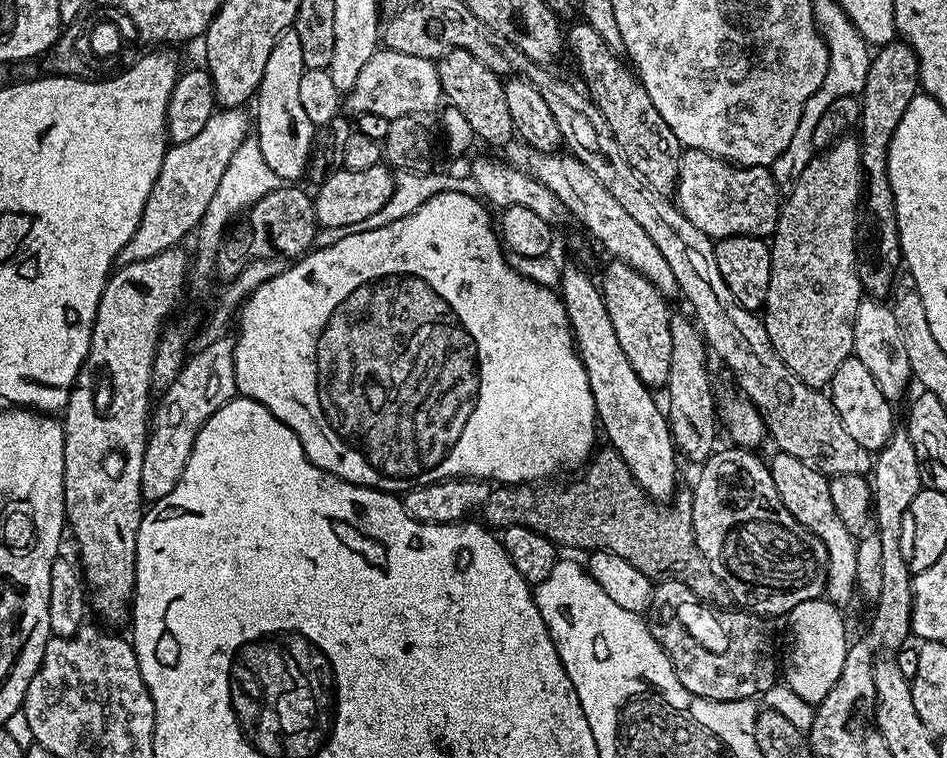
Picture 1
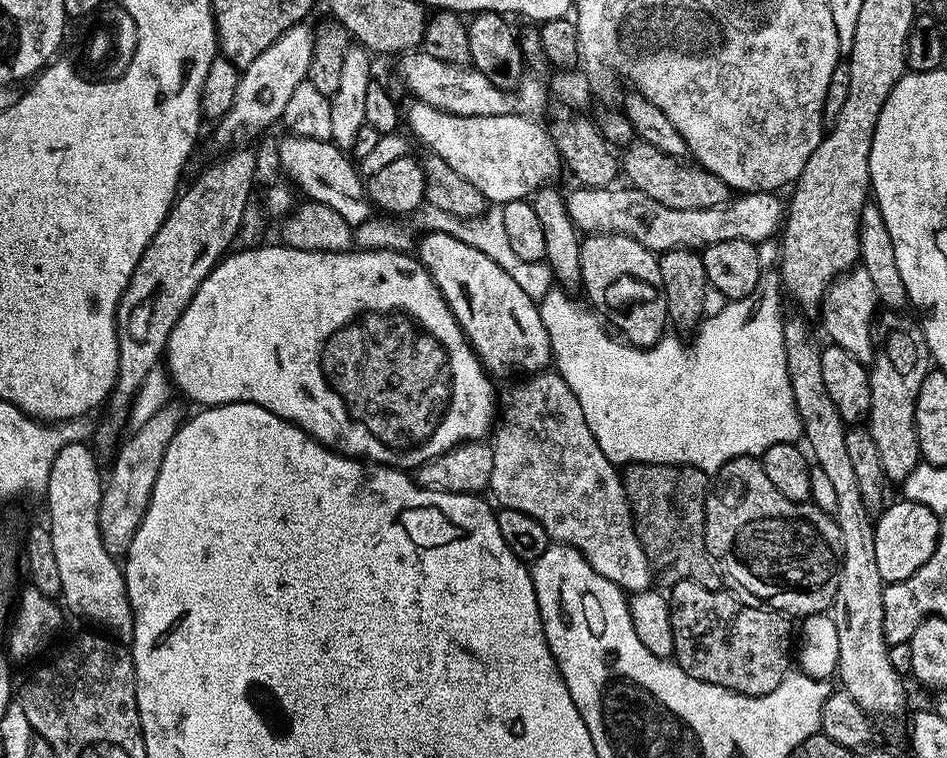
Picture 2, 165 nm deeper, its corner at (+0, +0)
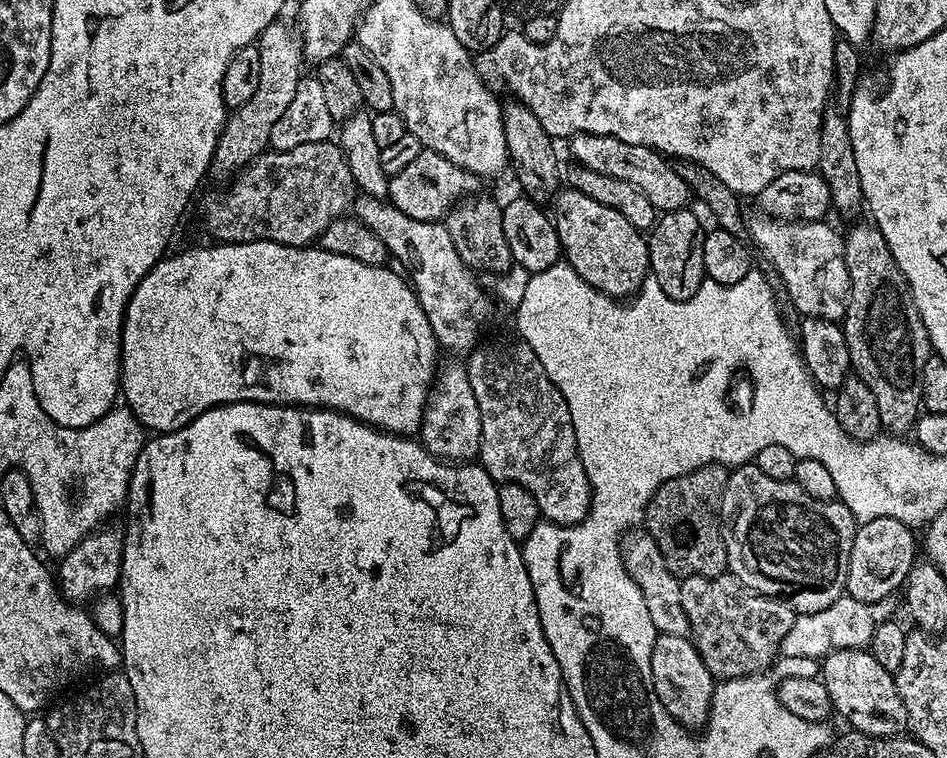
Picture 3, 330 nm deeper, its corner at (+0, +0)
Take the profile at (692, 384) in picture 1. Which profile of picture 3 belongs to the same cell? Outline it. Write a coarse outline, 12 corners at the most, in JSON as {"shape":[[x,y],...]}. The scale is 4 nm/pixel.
{"shape":[[691,207],[665,212],[647,233],[648,266],[672,300],[706,279],[705,225]]}

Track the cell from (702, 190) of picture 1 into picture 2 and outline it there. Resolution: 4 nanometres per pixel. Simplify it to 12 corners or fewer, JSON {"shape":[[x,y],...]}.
{"shape":[[639,142],[622,172],[674,210],[730,198],[728,184],[695,163]]}

